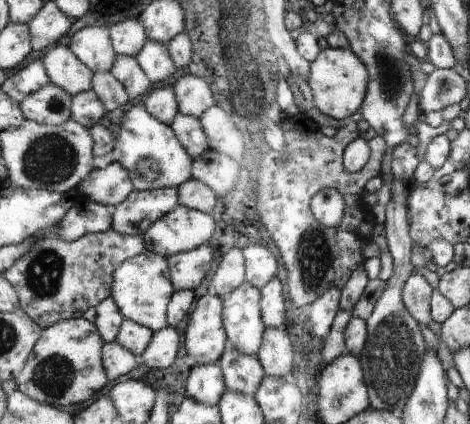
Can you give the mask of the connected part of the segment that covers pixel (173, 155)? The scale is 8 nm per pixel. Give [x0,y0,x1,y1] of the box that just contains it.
[113,102,193,191]

